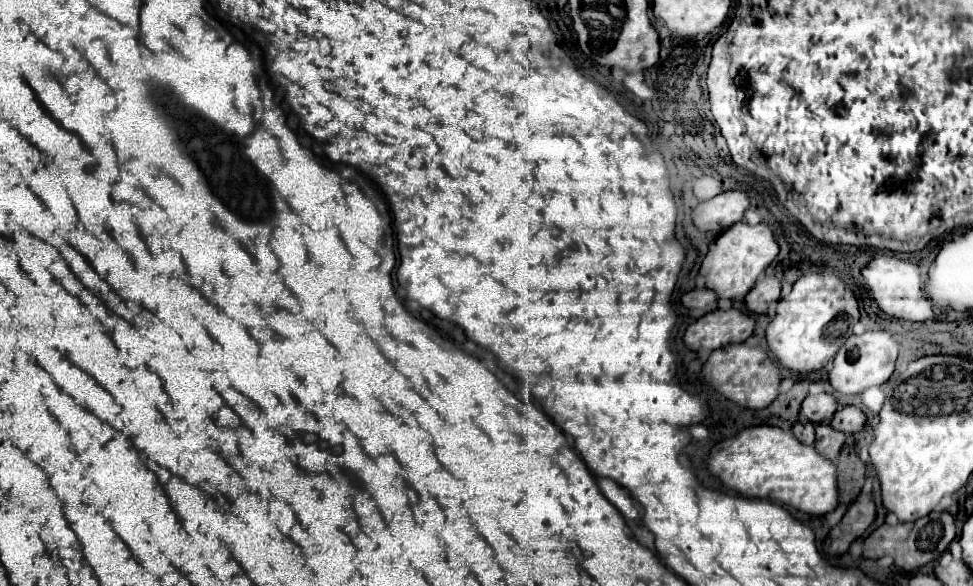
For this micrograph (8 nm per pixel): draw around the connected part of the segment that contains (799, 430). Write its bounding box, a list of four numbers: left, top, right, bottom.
[791,420,815,444]

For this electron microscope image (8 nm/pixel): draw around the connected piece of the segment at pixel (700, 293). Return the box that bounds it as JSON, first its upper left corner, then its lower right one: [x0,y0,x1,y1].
[681,288,717,315]

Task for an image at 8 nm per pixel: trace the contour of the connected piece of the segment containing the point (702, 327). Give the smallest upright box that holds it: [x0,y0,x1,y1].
[683,308,755,352]

